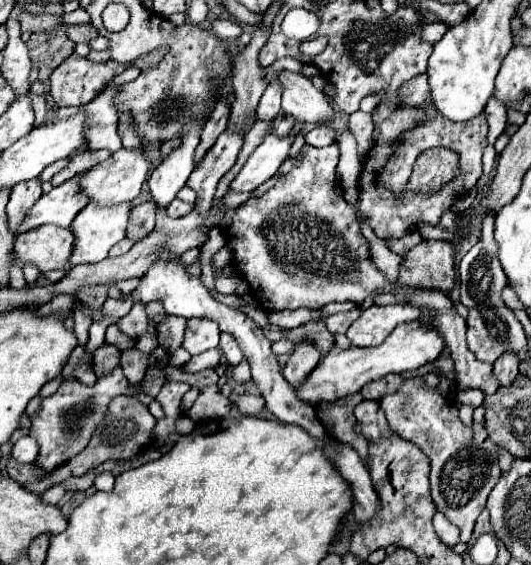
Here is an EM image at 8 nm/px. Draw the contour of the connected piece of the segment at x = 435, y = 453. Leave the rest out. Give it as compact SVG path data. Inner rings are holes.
M406 379L398 393L386 395L380 401L380 407L384 409L390 427L428 455L434 505L460 529L460 541L468 543L474 523L500 477L498 445L488 439L484 425L474 423L472 427L466 427L452 407L452 399L434 393L422 379Z

